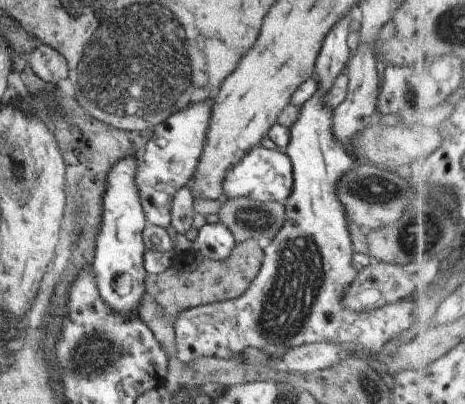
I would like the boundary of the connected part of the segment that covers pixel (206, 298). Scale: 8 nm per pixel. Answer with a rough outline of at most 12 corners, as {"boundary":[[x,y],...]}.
{"boundary":[[237,244],[222,261],[175,252],[145,292],[174,318],[189,307],[241,296],[263,245]]}

